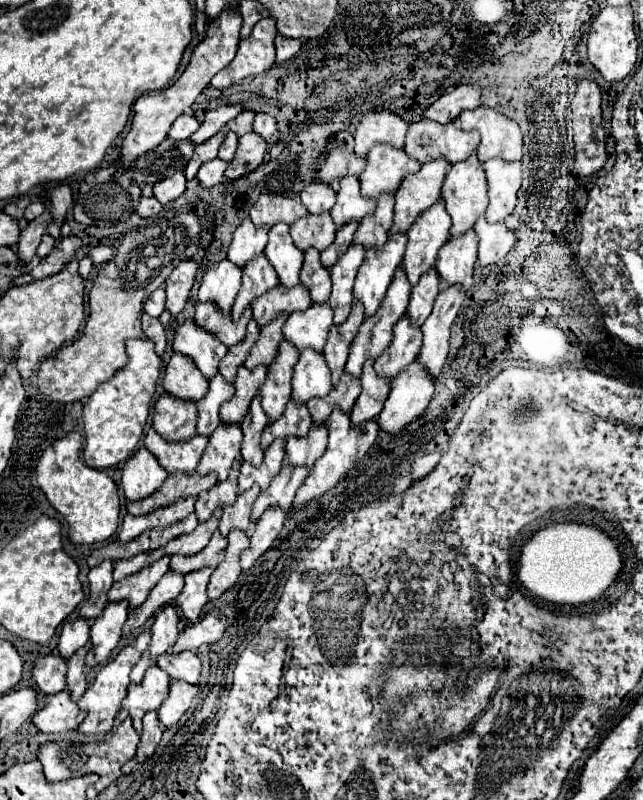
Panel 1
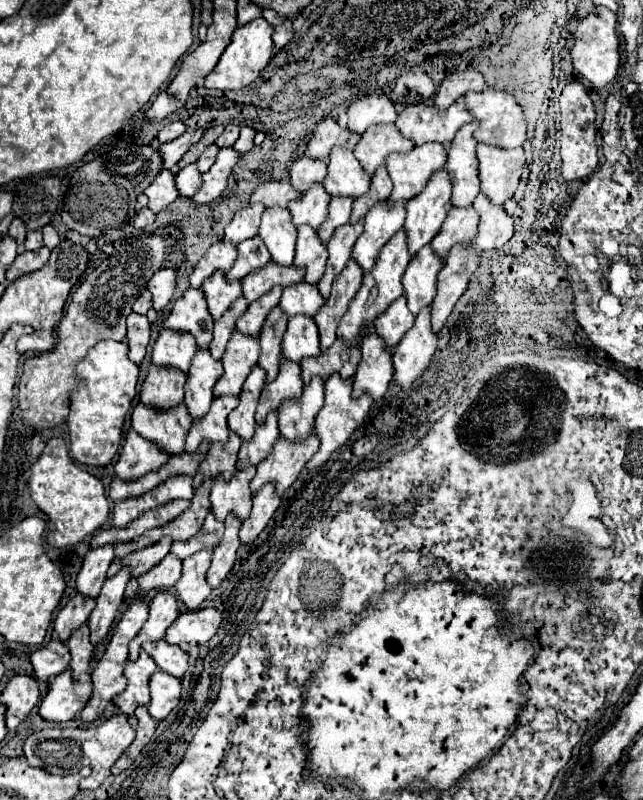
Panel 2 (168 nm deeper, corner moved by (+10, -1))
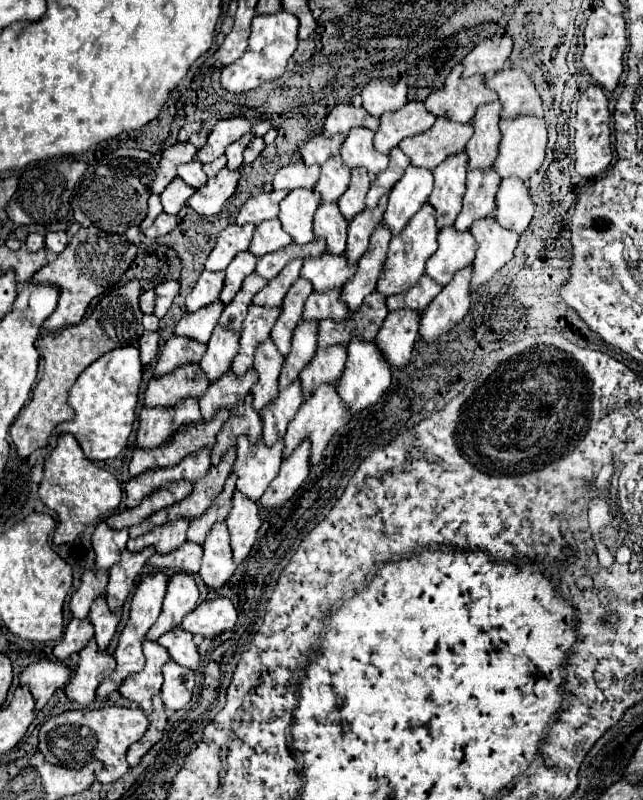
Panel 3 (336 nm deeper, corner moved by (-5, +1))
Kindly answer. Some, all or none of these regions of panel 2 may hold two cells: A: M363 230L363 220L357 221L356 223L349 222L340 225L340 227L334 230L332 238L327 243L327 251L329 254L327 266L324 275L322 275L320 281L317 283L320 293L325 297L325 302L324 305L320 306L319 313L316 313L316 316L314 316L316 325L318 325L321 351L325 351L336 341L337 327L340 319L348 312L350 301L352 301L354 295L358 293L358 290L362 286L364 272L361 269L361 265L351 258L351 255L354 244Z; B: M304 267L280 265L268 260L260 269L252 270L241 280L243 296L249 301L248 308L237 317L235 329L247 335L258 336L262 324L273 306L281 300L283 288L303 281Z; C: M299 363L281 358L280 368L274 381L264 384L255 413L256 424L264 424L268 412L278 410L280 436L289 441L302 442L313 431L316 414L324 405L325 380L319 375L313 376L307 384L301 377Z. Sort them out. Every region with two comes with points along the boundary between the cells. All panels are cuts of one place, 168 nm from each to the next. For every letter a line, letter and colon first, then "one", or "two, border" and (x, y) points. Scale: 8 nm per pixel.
A: two, border (350, 257), (332, 281), (327, 299)
B: two, border (283, 287), (280, 284), (276, 284), (256, 300), (249, 302)
C: two, border (304, 384), (298, 396), (287, 397), (277, 409)

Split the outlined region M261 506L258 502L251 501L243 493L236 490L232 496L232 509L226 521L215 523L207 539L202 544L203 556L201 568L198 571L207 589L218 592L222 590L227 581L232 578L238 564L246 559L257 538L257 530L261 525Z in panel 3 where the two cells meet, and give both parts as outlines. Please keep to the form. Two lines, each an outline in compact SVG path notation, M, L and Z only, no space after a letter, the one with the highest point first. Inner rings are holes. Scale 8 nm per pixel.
M236 490L232 496L232 509L224 523L228 527L232 559L240 564L246 559L257 538L257 530L261 525L261 506L251 501L243 493Z
M224 522L215 523L202 544L203 556L198 571L207 589L218 592L232 578L238 564L232 559L230 535Z

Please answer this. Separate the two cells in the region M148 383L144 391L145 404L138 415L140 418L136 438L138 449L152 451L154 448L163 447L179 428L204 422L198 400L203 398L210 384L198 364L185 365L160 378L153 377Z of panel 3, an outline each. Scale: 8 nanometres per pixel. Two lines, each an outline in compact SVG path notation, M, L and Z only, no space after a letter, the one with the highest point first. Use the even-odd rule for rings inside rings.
M198 364L185 365L169 375L152 378L145 388L144 406L175 407L189 398L201 400L210 384Z
M189 398L175 407L142 406L138 415L136 445L138 449L152 451L163 447L179 428L204 422L198 400Z

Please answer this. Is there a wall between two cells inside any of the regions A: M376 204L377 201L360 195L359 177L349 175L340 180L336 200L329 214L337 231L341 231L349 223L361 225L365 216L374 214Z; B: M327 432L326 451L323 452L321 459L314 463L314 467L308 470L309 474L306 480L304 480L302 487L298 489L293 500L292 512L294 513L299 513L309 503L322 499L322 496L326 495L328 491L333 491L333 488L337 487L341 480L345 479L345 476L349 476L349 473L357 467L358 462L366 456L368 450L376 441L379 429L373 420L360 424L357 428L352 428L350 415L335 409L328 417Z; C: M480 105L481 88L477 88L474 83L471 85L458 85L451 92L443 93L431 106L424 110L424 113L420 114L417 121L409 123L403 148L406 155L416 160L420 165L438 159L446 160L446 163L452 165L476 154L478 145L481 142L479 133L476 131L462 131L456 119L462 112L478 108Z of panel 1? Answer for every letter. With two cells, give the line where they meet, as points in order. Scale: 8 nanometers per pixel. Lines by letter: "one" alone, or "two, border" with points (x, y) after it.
A: one
B: one
C: two, border (420, 118), (433, 119), (439, 123), (455, 121)

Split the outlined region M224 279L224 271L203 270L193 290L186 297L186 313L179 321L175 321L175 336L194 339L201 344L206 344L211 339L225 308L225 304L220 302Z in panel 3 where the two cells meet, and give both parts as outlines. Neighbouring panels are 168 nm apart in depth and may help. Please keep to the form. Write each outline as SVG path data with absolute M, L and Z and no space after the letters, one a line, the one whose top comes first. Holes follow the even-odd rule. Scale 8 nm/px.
M203 270L193 290L186 297L186 313L195 313L203 307L220 302L224 279L224 271L210 272Z
M217 302L199 309L195 313L184 313L179 321L175 321L175 336L194 339L198 343L206 344L208 339L211 339L215 326L218 325L223 308L225 308L225 304Z

